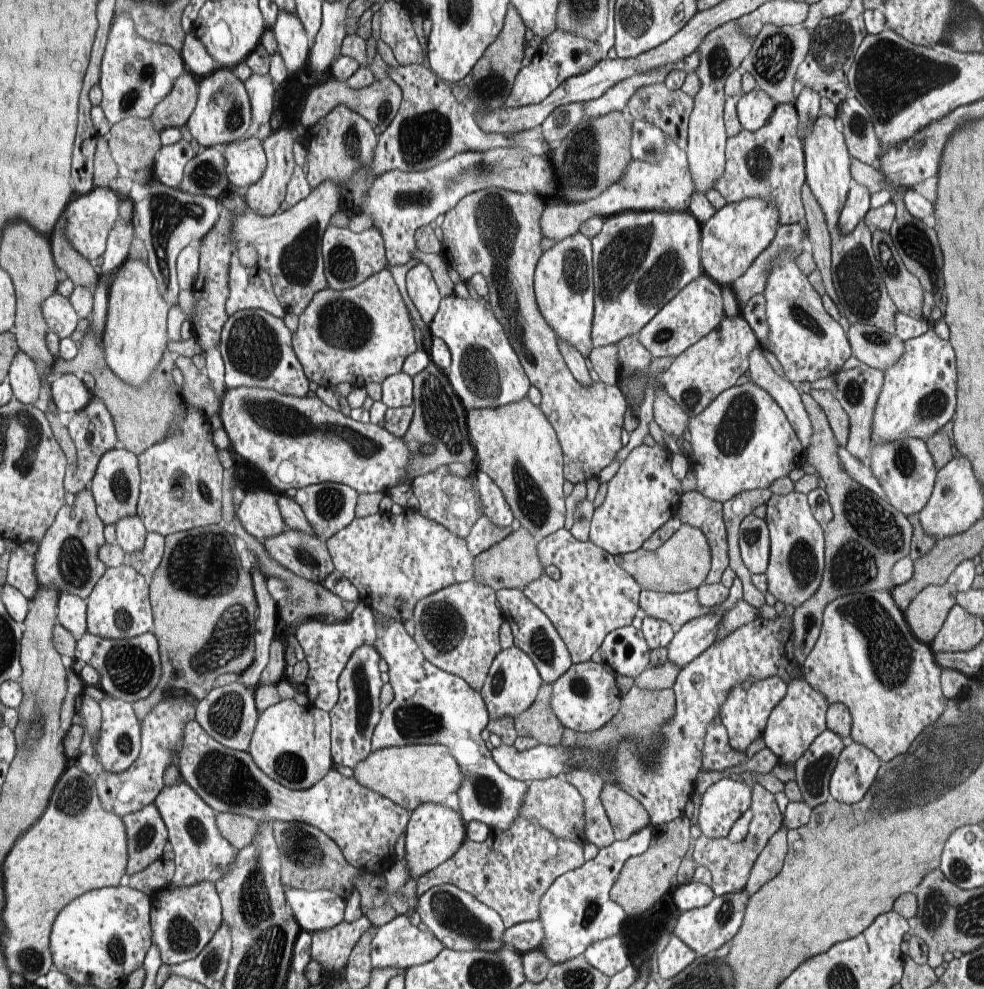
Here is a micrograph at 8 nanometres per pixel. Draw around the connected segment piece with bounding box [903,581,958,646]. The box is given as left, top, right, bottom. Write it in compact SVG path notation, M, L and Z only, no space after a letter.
M952 581L944 585L931 585L924 588L903 612L913 636L920 642L930 645L942 629L949 611L957 605L958 590Z

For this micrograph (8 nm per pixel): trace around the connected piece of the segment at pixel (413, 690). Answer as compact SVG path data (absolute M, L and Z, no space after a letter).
M373 610L373 622L375 623L376 641L372 646L388 665L386 676L390 686L394 689L394 700L386 706L381 723L373 732L372 750L422 744L438 744L440 747L446 748L447 752L461 766L461 772L465 774L465 780L457 791L459 812L464 818L464 822L466 824L471 821L482 822L491 829L508 831L518 820L529 790L529 782L518 781L507 776L493 760L493 754L490 754L490 750L486 748L487 742L480 738L482 728L486 728L486 724L491 720L484 697L482 697L482 691L473 689L462 678L434 667L428 662L417 646L417 642L406 632L400 621L384 617L378 611Z

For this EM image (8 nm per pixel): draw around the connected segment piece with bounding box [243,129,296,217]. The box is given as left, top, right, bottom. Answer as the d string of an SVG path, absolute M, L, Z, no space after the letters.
M285 129L272 131L263 141L262 147L264 148L267 157L267 168L264 175L261 177L261 180L252 184L243 196L243 200L249 211L254 212L256 215L266 217L274 215L280 208L282 201L285 200L287 185L296 166L292 149L294 142L291 132Z

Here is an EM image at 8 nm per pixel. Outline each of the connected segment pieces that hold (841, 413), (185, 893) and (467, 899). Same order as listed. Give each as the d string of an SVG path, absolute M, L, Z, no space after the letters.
M812 389L810 394L827 417L838 445L846 447L850 433L850 422L848 414L840 406L840 402L828 390Z
M205 881L194 887L162 888L152 897L152 943L157 944L161 962L178 965L196 958L224 922L220 894L214 883Z
M452 884L436 886L424 892L419 896L415 911L418 912L421 922L428 926L429 931L446 949L492 953L506 946L503 937L506 936L507 926L500 914Z

